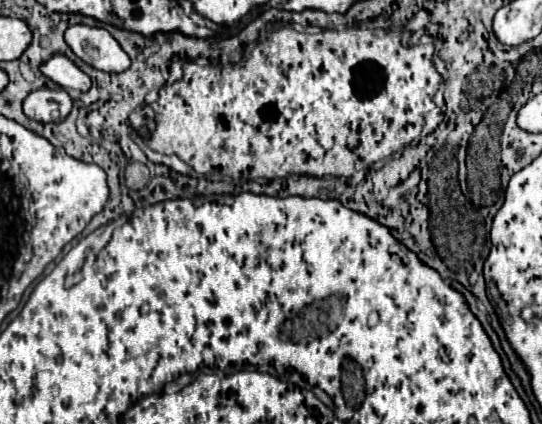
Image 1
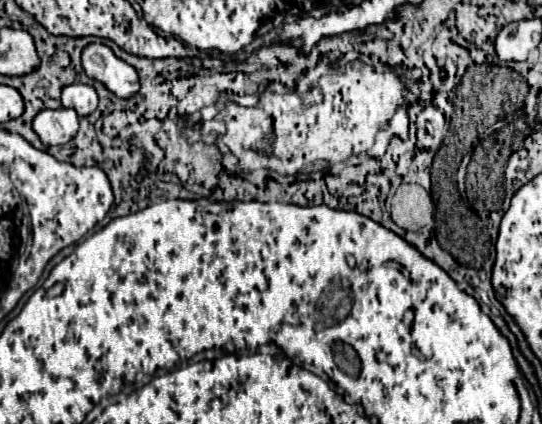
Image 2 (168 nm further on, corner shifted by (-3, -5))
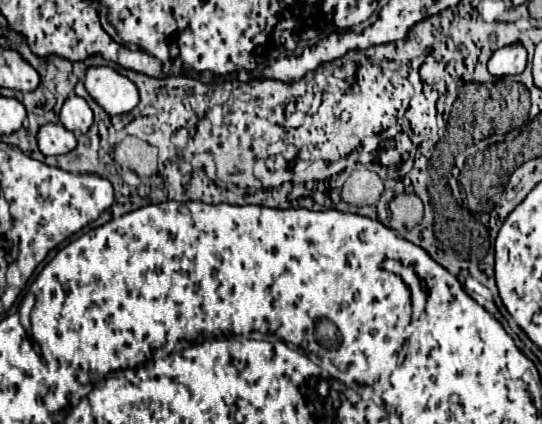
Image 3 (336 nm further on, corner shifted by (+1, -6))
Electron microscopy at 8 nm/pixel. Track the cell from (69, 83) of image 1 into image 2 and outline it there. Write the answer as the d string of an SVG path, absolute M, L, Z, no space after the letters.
M67 84L61 90L61 104L73 108L79 116L87 116L97 108L97 92L87 84Z

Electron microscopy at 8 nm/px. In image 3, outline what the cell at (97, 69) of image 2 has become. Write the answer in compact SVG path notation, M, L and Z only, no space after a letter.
M91 67L85 75L85 89L109 115L129 113L139 103L137 87L111 67Z

